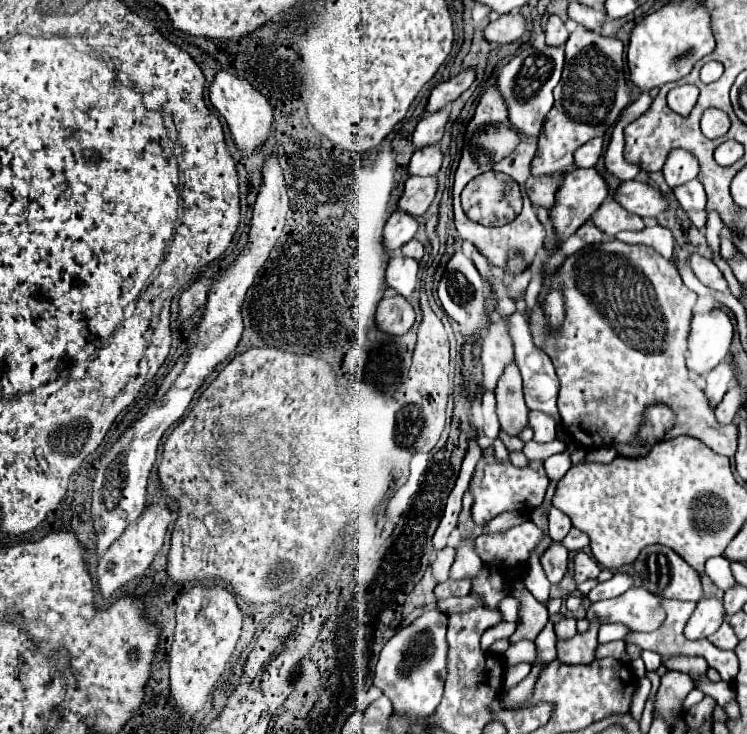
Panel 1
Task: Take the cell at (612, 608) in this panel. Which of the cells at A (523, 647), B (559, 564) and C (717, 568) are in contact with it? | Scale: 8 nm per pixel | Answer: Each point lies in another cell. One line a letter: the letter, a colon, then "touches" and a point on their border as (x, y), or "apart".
A: apart
B: apart
C: apart

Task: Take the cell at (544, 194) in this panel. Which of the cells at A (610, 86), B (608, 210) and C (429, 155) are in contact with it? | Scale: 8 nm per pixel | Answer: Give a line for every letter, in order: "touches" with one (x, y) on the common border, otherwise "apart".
A: touches (547, 175)
B: apart
C: apart

